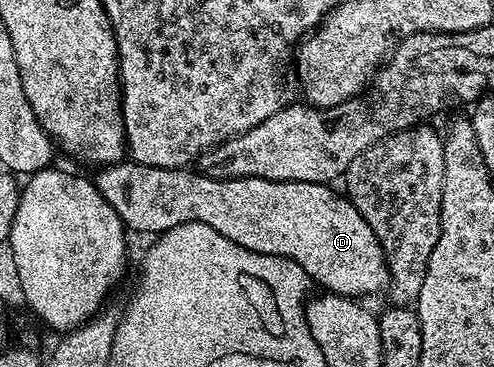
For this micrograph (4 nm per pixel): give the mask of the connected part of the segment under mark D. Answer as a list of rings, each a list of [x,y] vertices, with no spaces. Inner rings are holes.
[[[133,161],[111,163],[97,172],[96,186],[104,201],[116,209],[123,227],[131,232],[139,231],[142,235],[157,237],[162,232],[176,225],[185,223],[203,223],[216,233],[228,237],[228,241],[236,241],[236,245],[244,245],[244,249],[252,249],[252,253],[279,255],[285,259],[296,261],[300,269],[319,288],[332,295],[347,297],[366,297],[377,291],[385,292],[390,282],[390,274],[386,268],[386,254],[376,241],[376,235],[360,217],[360,213],[350,204],[345,194],[338,195],[333,186],[324,183],[305,183],[304,181],[280,181],[279,179],[231,179],[215,177],[201,170],[185,167],[153,167]]]

